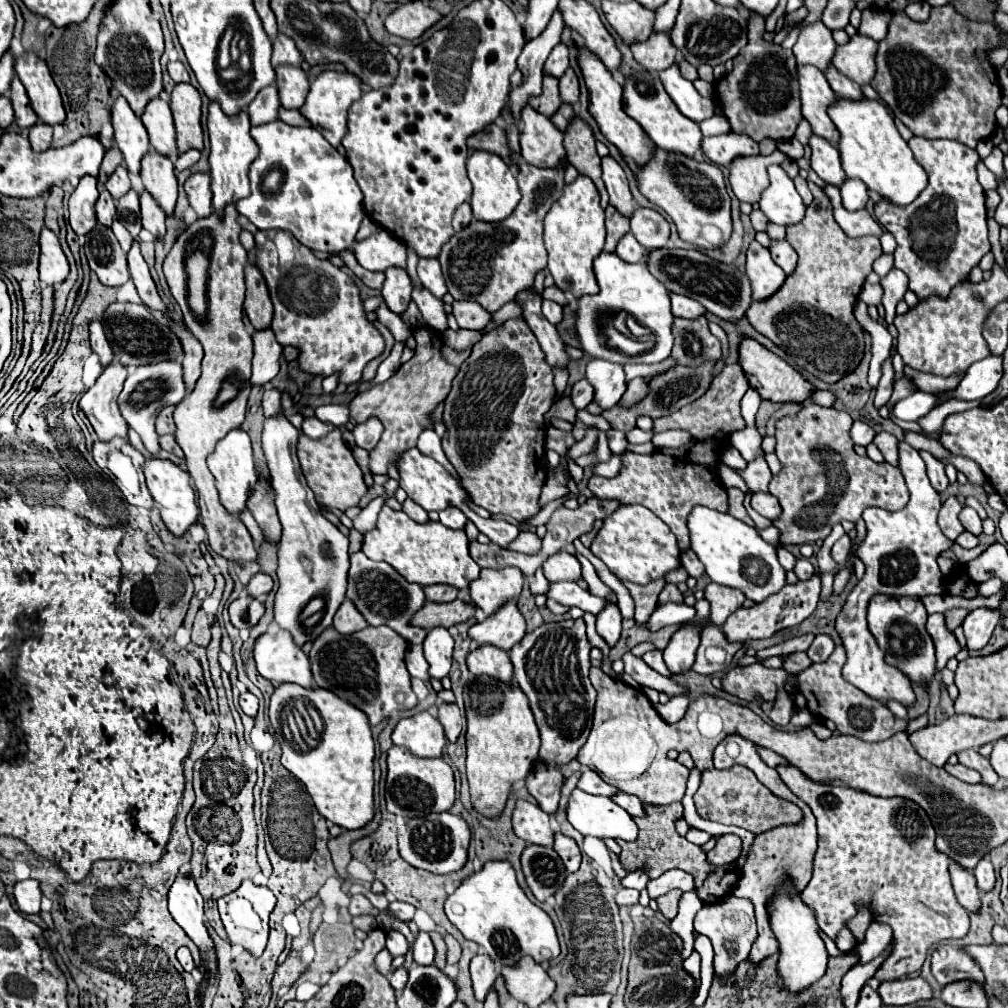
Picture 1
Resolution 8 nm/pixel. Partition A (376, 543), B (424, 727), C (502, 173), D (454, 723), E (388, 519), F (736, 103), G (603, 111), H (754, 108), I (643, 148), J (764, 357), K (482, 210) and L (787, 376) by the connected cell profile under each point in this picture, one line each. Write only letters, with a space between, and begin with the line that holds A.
A E
B
C K
D
F H
G I
J L

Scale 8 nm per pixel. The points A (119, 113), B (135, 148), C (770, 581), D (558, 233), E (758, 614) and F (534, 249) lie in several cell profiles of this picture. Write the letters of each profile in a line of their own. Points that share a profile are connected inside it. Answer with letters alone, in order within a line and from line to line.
A B
C
D
E
F

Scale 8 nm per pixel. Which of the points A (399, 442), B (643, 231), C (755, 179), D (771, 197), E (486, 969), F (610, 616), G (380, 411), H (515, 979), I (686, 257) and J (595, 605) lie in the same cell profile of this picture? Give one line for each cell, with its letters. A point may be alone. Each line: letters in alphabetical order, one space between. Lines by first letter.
A G
B
C
D
E
F
H
I
J

